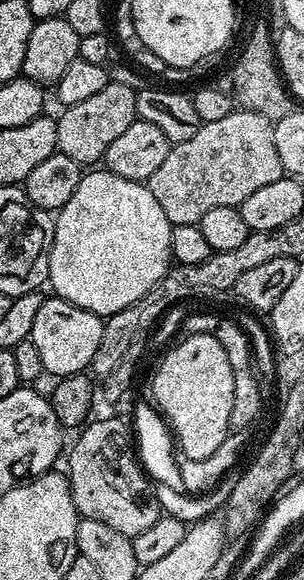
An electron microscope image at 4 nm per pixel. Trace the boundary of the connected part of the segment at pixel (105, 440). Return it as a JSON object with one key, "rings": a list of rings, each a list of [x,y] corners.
{"rings":[[[95,419],[80,432],[82,435],[74,441],[73,448],[70,451],[68,448],[67,451],[67,459],[69,455],[67,474],[71,485],[71,497],[77,506],[77,514],[82,519],[104,521],[106,525],[111,525],[111,529],[119,529],[119,533],[124,535],[130,537],[138,535],[143,533],[143,529],[155,525],[157,518],[163,514],[160,503],[156,499],[154,484],[141,466],[130,426],[119,419]]]}

